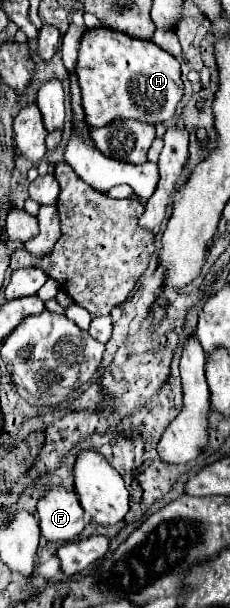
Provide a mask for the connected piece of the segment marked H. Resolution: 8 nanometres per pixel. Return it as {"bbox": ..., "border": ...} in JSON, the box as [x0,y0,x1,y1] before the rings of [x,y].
{"bbox":[76,26,184,126],"border":[[[106,26],[84,32],[76,74],[88,126],[108,126],[114,120],[138,120],[156,126],[174,116],[184,96],[180,62],[172,54],[150,40],[130,38]]]}

